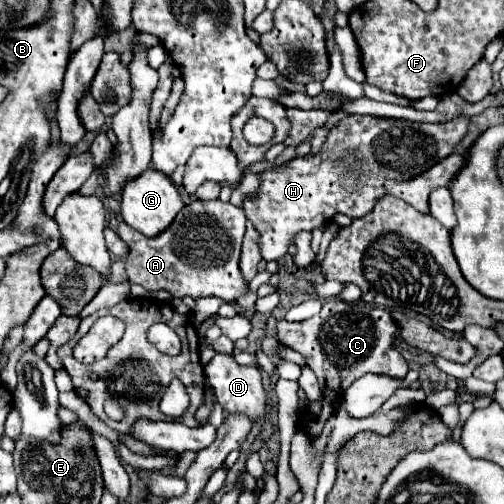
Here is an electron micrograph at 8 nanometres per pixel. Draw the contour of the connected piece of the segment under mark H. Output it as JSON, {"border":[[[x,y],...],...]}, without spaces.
{"border":[[[348,115],[330,129],[318,155],[294,157],[278,167],[258,173],[260,187],[244,197],[246,217],[260,231],[260,249],[266,261],[280,261],[294,243],[298,231],[322,227],[336,213],[364,217],[374,201],[384,195],[386,179],[412,179],[448,157],[466,135],[470,119],[456,117],[448,123],[430,125],[408,119],[372,115]]]}

